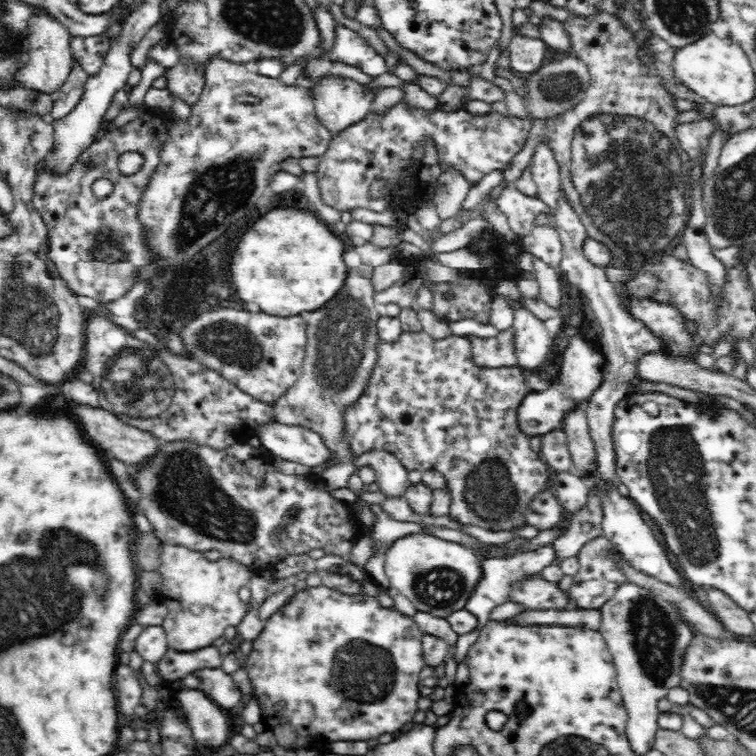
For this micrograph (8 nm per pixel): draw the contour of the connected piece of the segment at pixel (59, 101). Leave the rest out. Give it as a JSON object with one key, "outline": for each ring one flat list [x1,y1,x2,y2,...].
{"outline":[[74,59,72,72,58,92,52,94,54,99,52,117,54,119,64,118,74,110,84,95,86,82,89,74,84,71,80,61]]}

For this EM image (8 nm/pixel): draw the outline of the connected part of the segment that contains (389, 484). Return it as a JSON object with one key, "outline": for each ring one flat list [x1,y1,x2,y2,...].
{"outline":[[370,450,363,452,356,457,356,465,369,466,375,472,376,483,380,488,382,493,386,493,390,496,404,495,405,490,412,485,410,480,408,480,408,469,396,459,394,455,389,454,384,450]]}

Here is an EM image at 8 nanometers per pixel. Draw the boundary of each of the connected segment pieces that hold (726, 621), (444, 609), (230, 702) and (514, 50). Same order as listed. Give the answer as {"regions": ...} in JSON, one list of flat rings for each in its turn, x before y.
{"regions":[[[714,588,714,590,708,590,708,602,712,606,710,611,718,616,717,619,724,624,726,630,742,634,742,636,754,634,754,622,742,608,738,607,734,600,730,599,730,596,724,592,718,592]],[[412,534,406,538,394,540,392,548,386,551,384,557,386,575,389,577,391,587,406,597,416,607,416,611,428,612,438,618,446,619,455,611,465,610,484,577,481,557,474,550,432,534]],[[206,668,194,673,202,679,202,690,222,710,231,710,243,702,243,693,238,689,231,674,220,668]],[[515,36,509,43,510,69,517,75,525,76,538,70,546,58,548,45,540,38]]]}

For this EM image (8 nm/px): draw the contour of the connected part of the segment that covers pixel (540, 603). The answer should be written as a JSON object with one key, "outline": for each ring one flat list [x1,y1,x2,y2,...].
{"outline":[[539,574,524,576,516,580,510,588,507,602,518,605,524,611,558,612,580,611,581,607,566,591,561,590,558,583,550,583]]}

